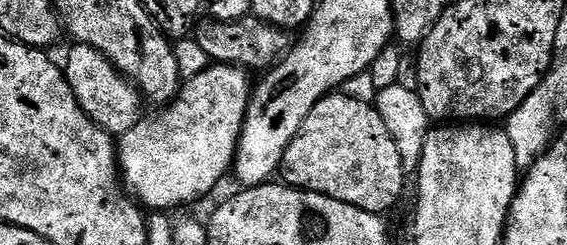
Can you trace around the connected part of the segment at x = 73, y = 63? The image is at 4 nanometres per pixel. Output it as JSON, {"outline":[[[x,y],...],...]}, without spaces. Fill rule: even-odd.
{"outline":[[[74,44],[72,48],[69,58],[63,61],[63,68],[83,111],[88,117],[92,117],[100,129],[114,135],[126,133],[135,127],[139,120],[137,104],[143,101],[142,94],[131,87],[130,82],[117,70],[117,66],[111,64],[95,47]]]}

